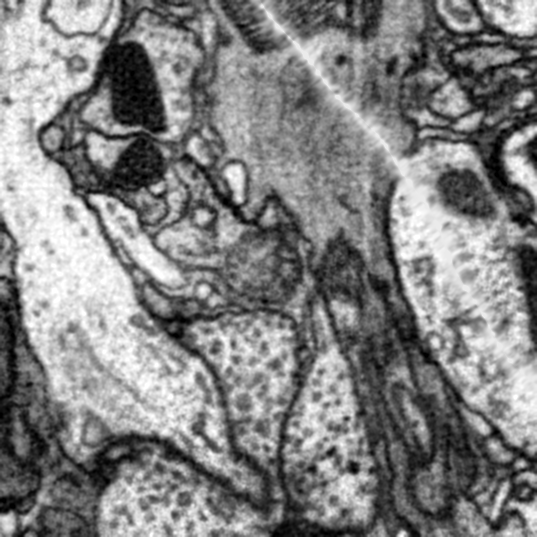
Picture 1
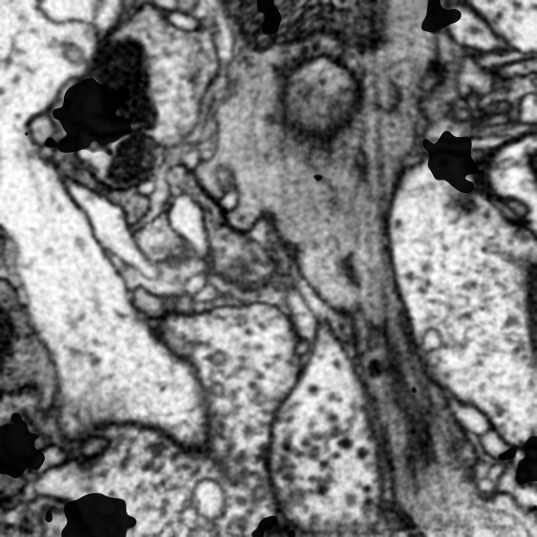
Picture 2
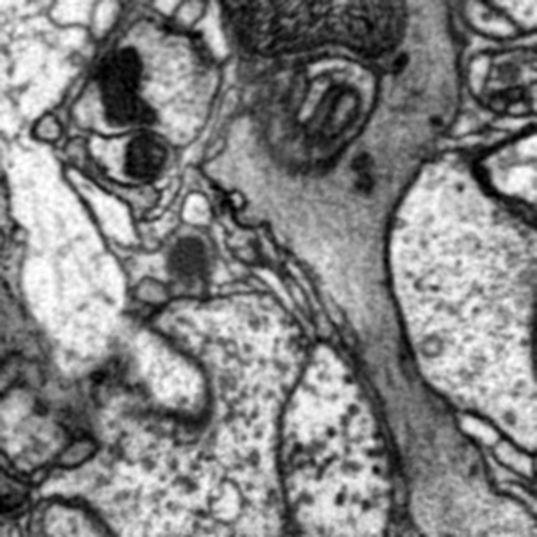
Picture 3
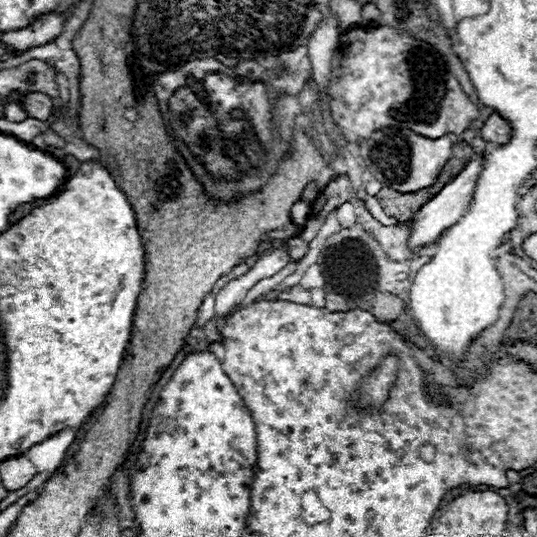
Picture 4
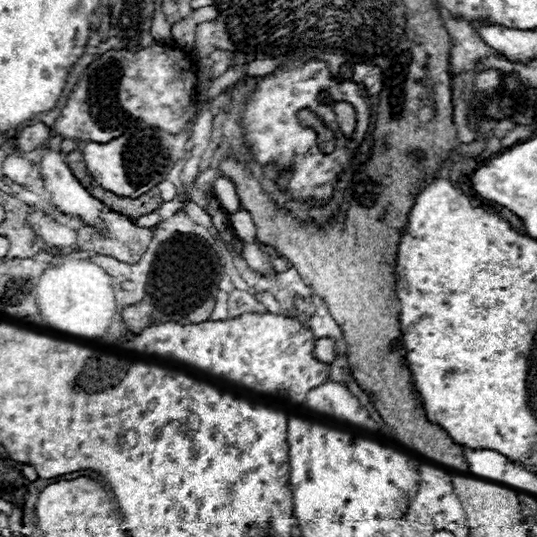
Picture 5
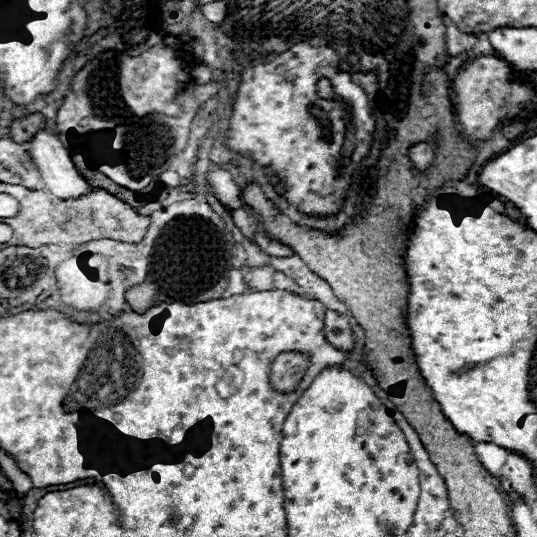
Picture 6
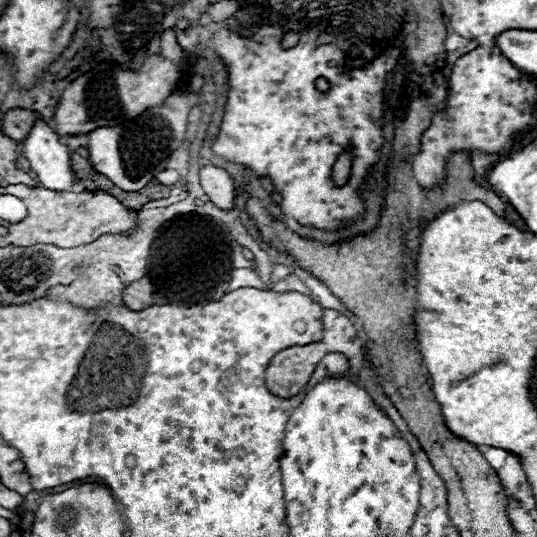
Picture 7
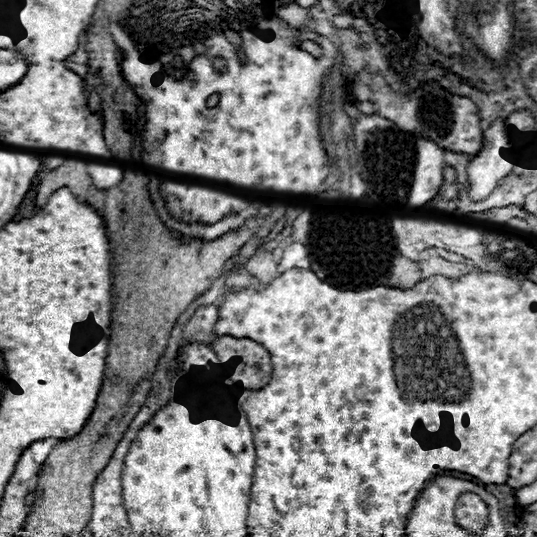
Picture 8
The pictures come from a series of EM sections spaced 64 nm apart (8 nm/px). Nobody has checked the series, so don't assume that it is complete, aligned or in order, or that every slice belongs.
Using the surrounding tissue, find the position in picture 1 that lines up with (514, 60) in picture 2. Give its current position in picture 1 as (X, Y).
(508, 44)

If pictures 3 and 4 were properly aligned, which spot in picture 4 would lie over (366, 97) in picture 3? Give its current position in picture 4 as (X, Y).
(172, 104)

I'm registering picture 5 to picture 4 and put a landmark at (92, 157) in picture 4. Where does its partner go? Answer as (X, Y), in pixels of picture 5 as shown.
(441, 160)

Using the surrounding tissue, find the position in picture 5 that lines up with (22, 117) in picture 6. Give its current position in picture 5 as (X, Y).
(19, 125)

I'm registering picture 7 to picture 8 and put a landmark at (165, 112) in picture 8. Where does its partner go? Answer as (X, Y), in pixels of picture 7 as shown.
(367, 94)

